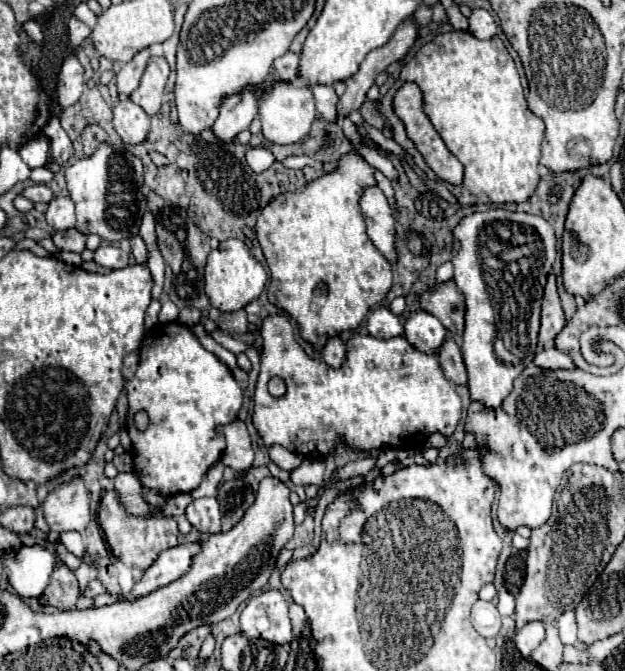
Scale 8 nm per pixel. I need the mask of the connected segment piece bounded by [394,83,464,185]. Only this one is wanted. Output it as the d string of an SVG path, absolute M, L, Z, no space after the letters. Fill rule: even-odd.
M404 83L404 85L396 91L394 111L396 111L396 115L404 121L406 131L408 131L408 137L416 143L416 149L424 155L424 159L426 159L426 163L432 167L432 171L434 171L440 179L446 179L446 183L452 183L452 185L462 183L462 179L464 179L464 167L462 167L462 163L448 151L448 147L444 145L442 137L438 135L438 131L436 131L434 125L430 123L428 115L424 113L422 89L420 89L416 83Z

